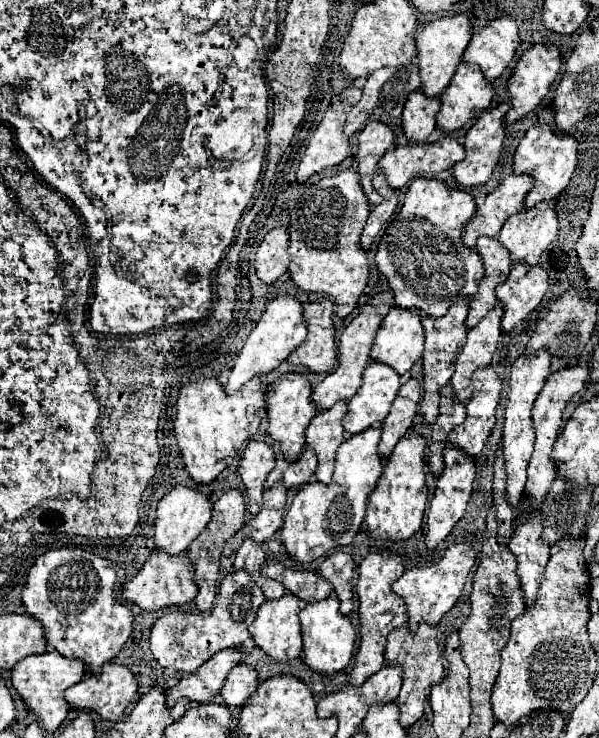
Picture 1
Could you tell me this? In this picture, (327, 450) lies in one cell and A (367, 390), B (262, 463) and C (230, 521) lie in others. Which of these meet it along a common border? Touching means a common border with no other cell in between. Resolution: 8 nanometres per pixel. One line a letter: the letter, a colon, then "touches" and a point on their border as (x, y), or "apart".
A: touches (343, 418)
B: apart
C: apart

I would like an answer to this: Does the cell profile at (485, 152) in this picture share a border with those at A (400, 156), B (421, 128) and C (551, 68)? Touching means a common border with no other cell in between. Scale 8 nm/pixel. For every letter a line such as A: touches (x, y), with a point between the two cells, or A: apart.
A: touches (464, 156)
B: apart
C: touches (506, 113)

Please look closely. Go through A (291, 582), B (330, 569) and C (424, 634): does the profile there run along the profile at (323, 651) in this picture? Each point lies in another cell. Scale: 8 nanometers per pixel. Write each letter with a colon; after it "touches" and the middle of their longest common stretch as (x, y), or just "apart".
A: touches (318, 600)
B: touches (340, 605)
C: apart

